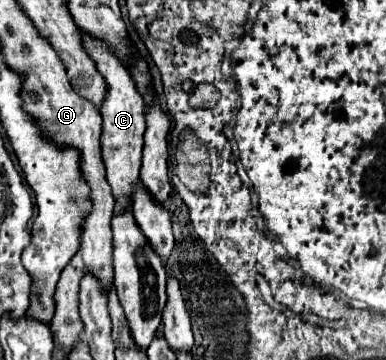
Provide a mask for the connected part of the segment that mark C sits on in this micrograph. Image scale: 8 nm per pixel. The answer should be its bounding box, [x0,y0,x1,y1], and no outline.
[83,35,145,213]

